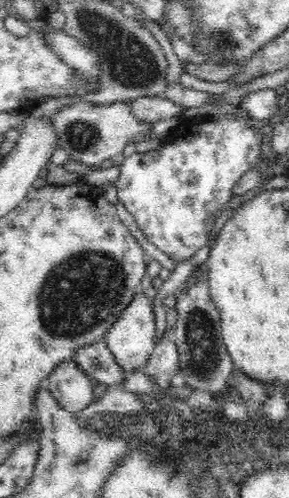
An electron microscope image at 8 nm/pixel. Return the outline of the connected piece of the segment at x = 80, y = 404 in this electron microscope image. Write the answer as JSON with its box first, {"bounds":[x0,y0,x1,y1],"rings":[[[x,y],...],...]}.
{"bounds":[46,360,100,412],"rings":[[[72,360],[62,362],[46,380],[46,388],[66,412],[84,410],[96,399],[100,388]]]}

